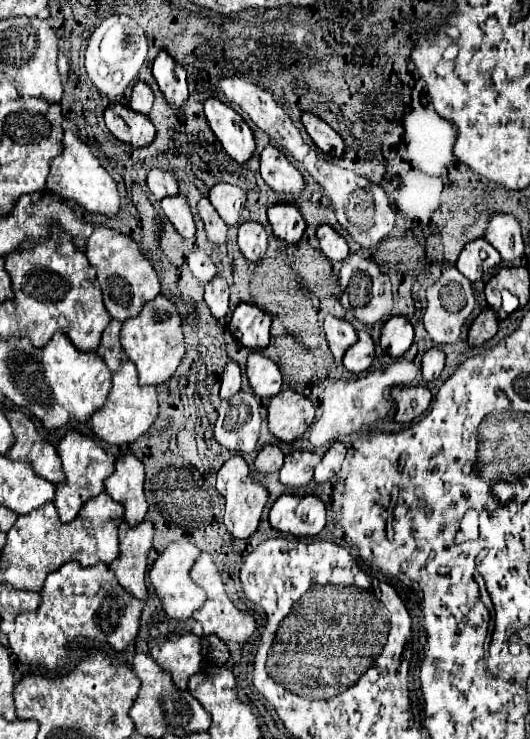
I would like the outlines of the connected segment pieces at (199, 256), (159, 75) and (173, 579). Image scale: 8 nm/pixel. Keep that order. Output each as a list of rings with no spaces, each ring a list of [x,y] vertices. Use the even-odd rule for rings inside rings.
[[[194,248],[190,252],[188,266],[190,266],[190,272],[194,274],[194,278],[198,278],[202,284],[208,284],[208,282],[212,282],[212,278],[216,278],[216,266],[208,258],[208,254],[202,250]]]
[[[162,52],[154,60],[154,78],[168,102],[170,108],[178,110],[188,102],[188,84],[186,84],[186,70],[176,64],[166,52]]]
[[[184,540],[170,542],[164,548],[164,552],[158,554],[158,558],[154,560],[154,566],[150,568],[150,582],[152,582],[154,590],[156,590],[156,596],[158,596],[158,600],[162,604],[162,608],[164,608],[164,612],[170,618],[186,620],[186,618],[192,616],[194,610],[198,610],[206,602],[204,590],[200,586],[196,586],[188,576],[188,572],[192,568],[194,560],[198,558],[198,554],[200,554],[200,550],[190,542],[184,542]]]

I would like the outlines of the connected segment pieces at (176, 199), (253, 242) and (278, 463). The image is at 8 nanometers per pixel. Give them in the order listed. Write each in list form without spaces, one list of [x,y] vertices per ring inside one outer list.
[[[172,196],[172,198],[164,198],[160,202],[164,214],[168,216],[168,220],[174,224],[174,228],[178,230],[178,234],[186,240],[194,238],[196,226],[194,226],[194,218],[192,212],[188,208],[188,202],[182,196]]]
[[[244,222],[238,228],[238,248],[246,260],[258,262],[266,254],[268,232],[258,222]]]
[[[264,446],[254,460],[254,466],[260,474],[274,474],[282,468],[282,464],[284,464],[284,454],[276,446]]]

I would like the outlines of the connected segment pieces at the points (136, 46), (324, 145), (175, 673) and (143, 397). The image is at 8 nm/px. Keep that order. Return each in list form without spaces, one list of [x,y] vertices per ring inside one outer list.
[[[108,16],[92,34],[86,48],[86,72],[92,84],[110,100],[124,96],[124,90],[134,82],[142,62],[146,60],[148,42],[142,26],[138,26],[130,16]]]
[[[302,114],[302,124],[304,124],[304,128],[306,128],[306,132],[310,134],[310,138],[314,140],[314,144],[322,150],[322,152],[326,152],[326,154],[330,154],[330,156],[336,156],[336,158],[340,158],[340,156],[344,156],[344,142],[342,142],[342,138],[326,124],[326,122],[322,122],[318,116],[314,116],[314,114]]]
[[[192,632],[184,634],[178,640],[167,641],[160,646],[160,656],[156,658],[162,670],[172,676],[172,682],[186,690],[188,680],[200,670],[202,654],[200,654],[200,638]]]
[[[130,360],[120,362],[120,368],[112,374],[112,388],[106,404],[92,414],[92,430],[100,440],[110,444],[130,444],[148,432],[158,416],[156,386],[140,386],[136,366]]]

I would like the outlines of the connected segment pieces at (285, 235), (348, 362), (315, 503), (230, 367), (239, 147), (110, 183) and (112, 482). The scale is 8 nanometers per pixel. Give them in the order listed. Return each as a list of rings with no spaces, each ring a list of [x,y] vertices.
[[[284,204],[272,206],[268,210],[268,222],[270,222],[272,234],[284,240],[286,244],[298,244],[306,230],[304,220],[294,206],[284,206]]]
[[[360,330],[358,332],[358,342],[348,348],[348,352],[344,354],[342,364],[348,372],[362,374],[370,368],[372,362],[374,362],[374,342],[372,342],[368,332]]]
[[[280,496],[270,508],[270,526],[292,536],[316,536],[324,530],[326,508],[316,496]]]
[[[228,362],[222,372],[222,386],[220,386],[220,398],[232,398],[240,390],[240,368],[236,362]]]
[[[214,98],[206,100],[204,114],[226,154],[238,164],[246,164],[256,152],[256,140],[244,118]]]
[[[64,130],[64,140],[62,140],[62,154],[52,158],[50,162],[50,178],[48,186],[50,192],[60,194],[64,200],[74,200],[88,212],[98,212],[106,216],[114,216],[120,206],[120,196],[116,190],[116,182],[112,176],[100,166],[98,158],[90,152],[90,148],[72,132]]]
[[[134,454],[116,460],[114,474],[104,480],[106,492],[124,506],[124,520],[136,526],[144,520],[148,502],[144,496],[144,464]]]

